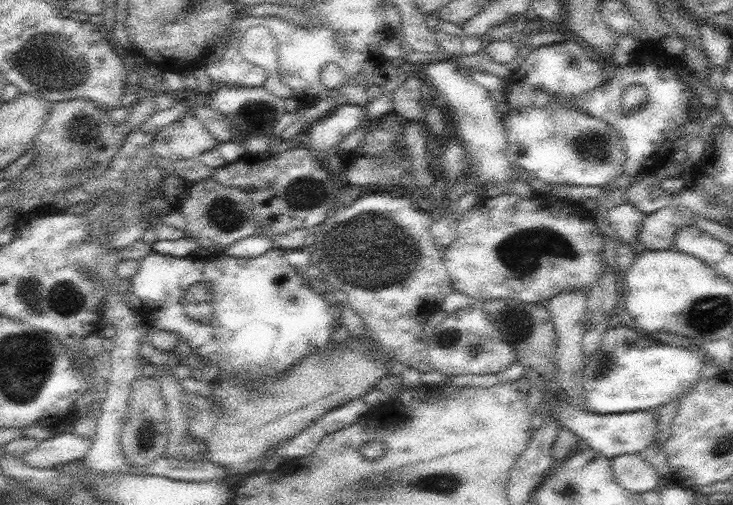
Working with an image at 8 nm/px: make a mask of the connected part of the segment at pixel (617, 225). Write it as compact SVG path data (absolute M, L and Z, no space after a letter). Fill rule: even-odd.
M626 202L621 206L612 208L608 212L607 219L614 231L616 231L619 242L627 242L632 246L636 246L646 216L634 204Z

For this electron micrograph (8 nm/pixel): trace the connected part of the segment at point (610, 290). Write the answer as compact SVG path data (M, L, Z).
M607 265L604 277L600 278L588 292L588 322L591 328L587 330L583 339L585 359L590 358L594 352L598 352L609 330L609 320L618 300L615 278L616 276Z

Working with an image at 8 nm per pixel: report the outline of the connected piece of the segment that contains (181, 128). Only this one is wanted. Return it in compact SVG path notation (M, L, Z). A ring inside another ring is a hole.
M189 111L158 132L152 144L152 151L160 158L186 160L194 156L200 157L218 145L220 142L215 136Z

